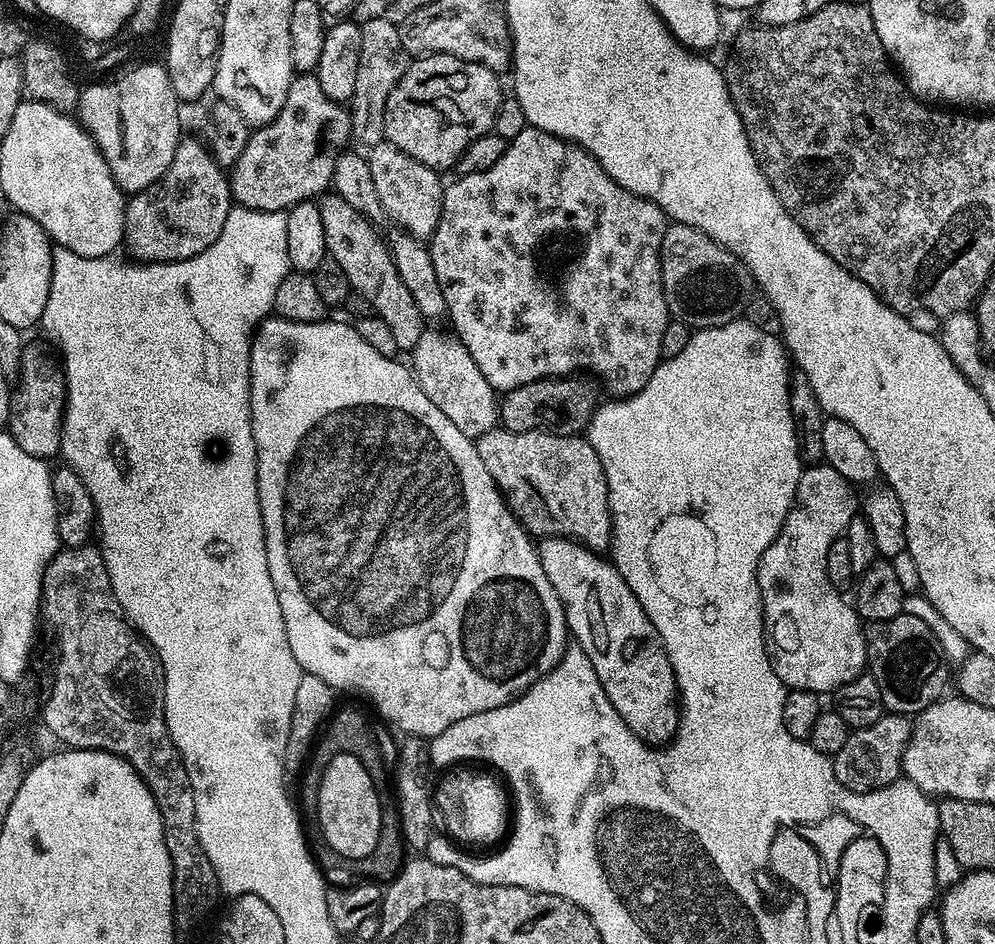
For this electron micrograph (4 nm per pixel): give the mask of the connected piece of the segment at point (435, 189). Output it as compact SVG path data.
M390 143L375 144L366 156L370 175L374 177L374 190L382 202L387 219L417 239L427 241L440 221L445 185L440 184L437 169L410 158Z

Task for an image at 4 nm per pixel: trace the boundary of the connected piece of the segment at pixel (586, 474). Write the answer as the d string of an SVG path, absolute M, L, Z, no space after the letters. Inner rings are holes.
M497 426L479 436L476 449L482 462L486 462L486 470L490 470L490 478L494 478L500 495L508 501L529 536L571 538L597 554L611 545L612 511L606 474L594 446L583 435L509 432Z

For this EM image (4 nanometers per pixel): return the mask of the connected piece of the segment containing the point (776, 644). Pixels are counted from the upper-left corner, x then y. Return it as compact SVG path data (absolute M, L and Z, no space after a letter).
M817 462L805 467L796 487L796 502L788 511L788 517L780 533L770 542L762 554L756 571L760 597L764 603L764 635L768 646L768 657L772 660L774 674L789 690L835 693L844 684L854 682L854 678L865 675L868 651L864 634L865 625L855 607L843 600L841 589L835 588L826 574L826 554L835 540L847 533L848 524L858 512L857 489L838 470L830 468L826 462Z

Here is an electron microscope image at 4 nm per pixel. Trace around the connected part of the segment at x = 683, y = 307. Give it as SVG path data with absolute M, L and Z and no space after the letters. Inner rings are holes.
M672 222L665 227L660 247L660 269L662 270L662 286L669 313L677 321L696 330L717 328L723 324L729 324L731 320L741 319L746 306L754 298L754 281L752 273L748 271L746 265L731 250L723 248L718 241L694 226Z

